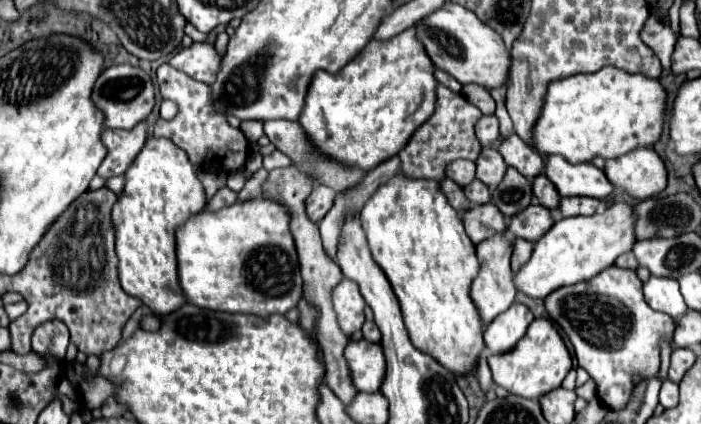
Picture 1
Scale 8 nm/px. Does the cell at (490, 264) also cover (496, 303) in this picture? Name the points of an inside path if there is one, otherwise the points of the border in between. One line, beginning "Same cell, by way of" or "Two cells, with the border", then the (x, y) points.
Same cell, by way of (490, 283)

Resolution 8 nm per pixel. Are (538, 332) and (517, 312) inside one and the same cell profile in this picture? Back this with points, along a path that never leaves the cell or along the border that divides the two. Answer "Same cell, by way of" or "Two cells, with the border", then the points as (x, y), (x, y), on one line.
Two cells, with the border (487, 354), (500, 355), (516, 348), (517, 343), (528, 332), (529, 325), (532, 325), (532, 322), (536, 319)

